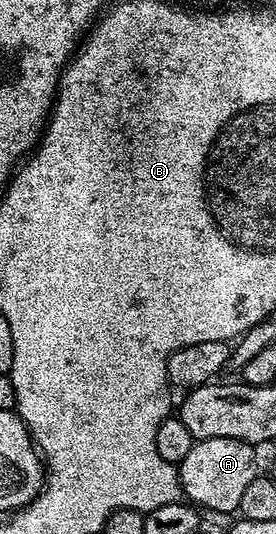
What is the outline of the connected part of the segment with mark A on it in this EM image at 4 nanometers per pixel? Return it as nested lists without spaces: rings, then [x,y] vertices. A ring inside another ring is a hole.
[[[201,438],[193,441],[186,460],[178,463],[182,494],[191,505],[204,512],[222,512],[231,515],[239,511],[246,484],[258,477],[256,470],[257,447],[242,440]]]

